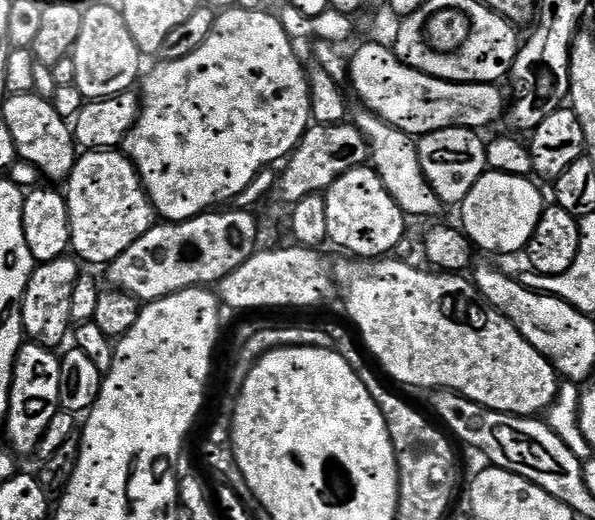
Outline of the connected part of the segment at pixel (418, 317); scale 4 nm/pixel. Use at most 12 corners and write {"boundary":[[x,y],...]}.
{"boundary":[[378,258],[346,312],[395,385],[534,418],[558,373],[465,275]]}

